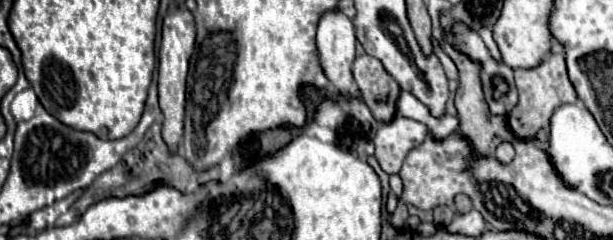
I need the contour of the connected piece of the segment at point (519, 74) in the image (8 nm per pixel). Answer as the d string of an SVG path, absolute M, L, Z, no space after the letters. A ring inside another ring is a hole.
M552 50L538 68L514 70L514 78L516 78L520 100L518 100L518 106L512 110L512 114L508 114L508 122L510 122L510 128L512 128L516 138L534 140L536 134L540 132L540 128L548 132L552 110L556 110L556 106L578 102L578 94L568 78L565 54L562 50L561 52L560 50Z

